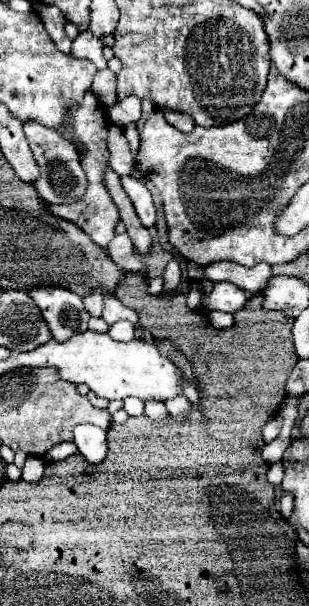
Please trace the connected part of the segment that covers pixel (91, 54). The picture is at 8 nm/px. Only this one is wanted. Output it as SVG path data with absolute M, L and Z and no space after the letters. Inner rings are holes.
M91 31L79 33L73 39L71 55L73 57L85 57L85 59L93 61L97 69L105 69L107 67L107 59L103 57L103 43Z

